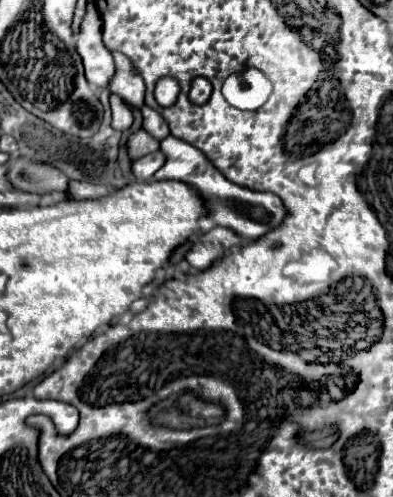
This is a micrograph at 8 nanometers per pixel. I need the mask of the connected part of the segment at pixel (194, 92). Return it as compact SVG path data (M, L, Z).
M197 77L195 81L192 81L191 89L189 91L189 100L193 104L203 105L209 101L211 91L213 91L211 83L209 83L207 79L203 79L203 77Z

